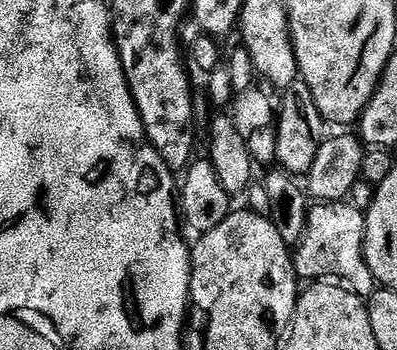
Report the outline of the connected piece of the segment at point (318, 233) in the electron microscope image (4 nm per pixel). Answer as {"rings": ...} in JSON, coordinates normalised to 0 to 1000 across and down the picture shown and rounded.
{"rings":[[[866,571],[806,577],[788,589],[771,611],[768,651],[733,729],[741,783],[771,803],[846,797],[879,840],[912,860],[927,857],[947,834],[950,811],[917,734],[922,611]]]}

